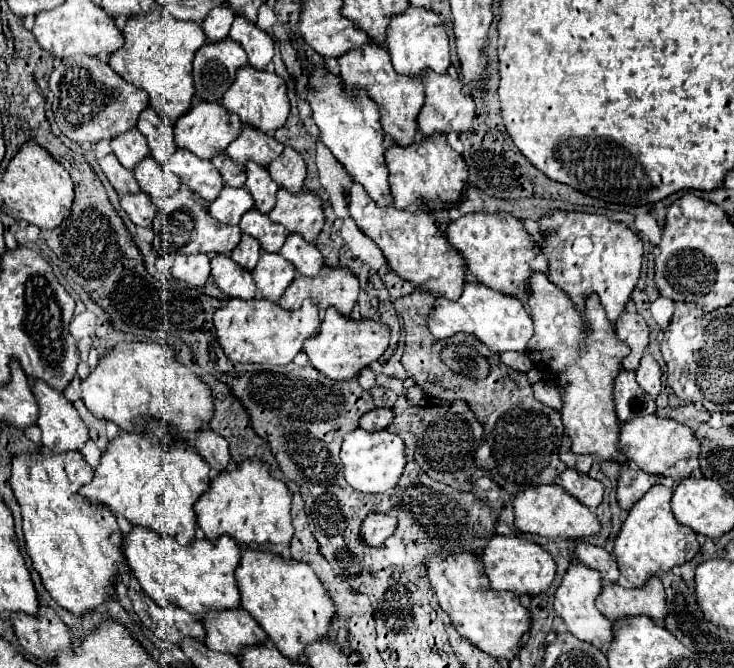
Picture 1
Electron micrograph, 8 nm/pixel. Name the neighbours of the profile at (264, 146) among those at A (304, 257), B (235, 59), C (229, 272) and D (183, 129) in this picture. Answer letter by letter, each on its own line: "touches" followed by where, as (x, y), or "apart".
A: apart
B: apart
C: apart
D: touches (233, 139)

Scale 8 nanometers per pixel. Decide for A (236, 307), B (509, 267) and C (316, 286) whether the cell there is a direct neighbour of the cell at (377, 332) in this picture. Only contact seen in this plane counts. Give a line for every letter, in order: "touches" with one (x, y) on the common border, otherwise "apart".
A: touches (313, 335)
B: apart
C: touches (338, 311)

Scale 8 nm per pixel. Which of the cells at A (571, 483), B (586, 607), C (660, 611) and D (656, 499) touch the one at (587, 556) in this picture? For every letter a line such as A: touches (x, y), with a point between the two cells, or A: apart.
A: apart
B: touches (591, 568)
C: touches (610, 582)
D: touches (617, 566)

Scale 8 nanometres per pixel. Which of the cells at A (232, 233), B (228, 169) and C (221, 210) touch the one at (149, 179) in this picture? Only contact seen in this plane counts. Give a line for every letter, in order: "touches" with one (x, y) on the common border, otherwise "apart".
A: touches (168, 196)
B: apart
C: apart

